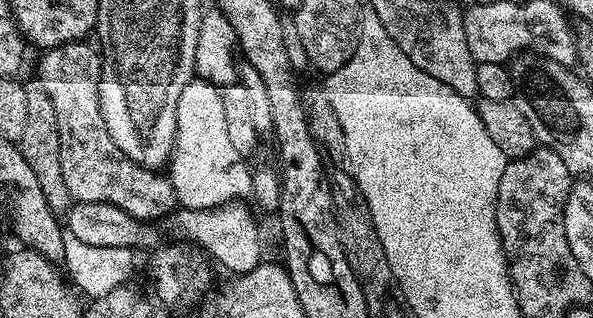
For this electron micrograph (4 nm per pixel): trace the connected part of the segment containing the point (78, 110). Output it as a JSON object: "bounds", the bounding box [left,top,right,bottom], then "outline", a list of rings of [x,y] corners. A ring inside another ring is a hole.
{"bounds":[36,42,179,222],"outline":[[[90,42],[61,44],[55,48],[47,48],[38,60],[36,79],[44,86],[48,98],[52,98],[52,106],[56,109],[56,130],[60,130],[60,167],[64,169],[64,182],[77,203],[110,203],[143,222],[169,217],[179,207],[178,199],[169,175],[158,170],[151,170],[132,162],[112,142],[108,134],[108,126],[104,124],[100,110],[100,78],[102,77],[102,57],[99,49]]]}

